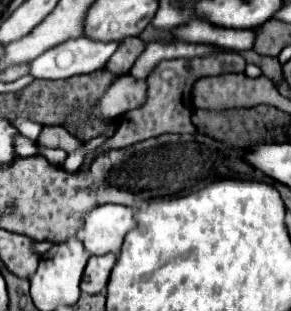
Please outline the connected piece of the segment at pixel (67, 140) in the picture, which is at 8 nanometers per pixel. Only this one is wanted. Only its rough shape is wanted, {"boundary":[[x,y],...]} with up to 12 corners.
{"boundary":[[43,128],[37,144],[67,154],[83,148],[65,128]]}

